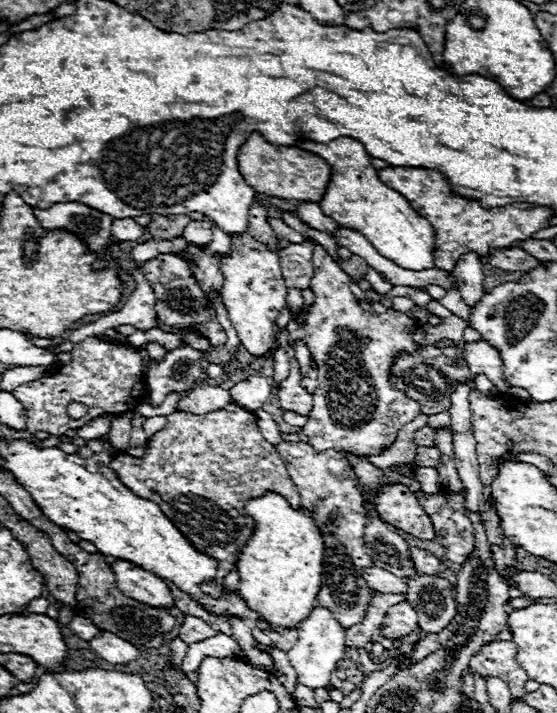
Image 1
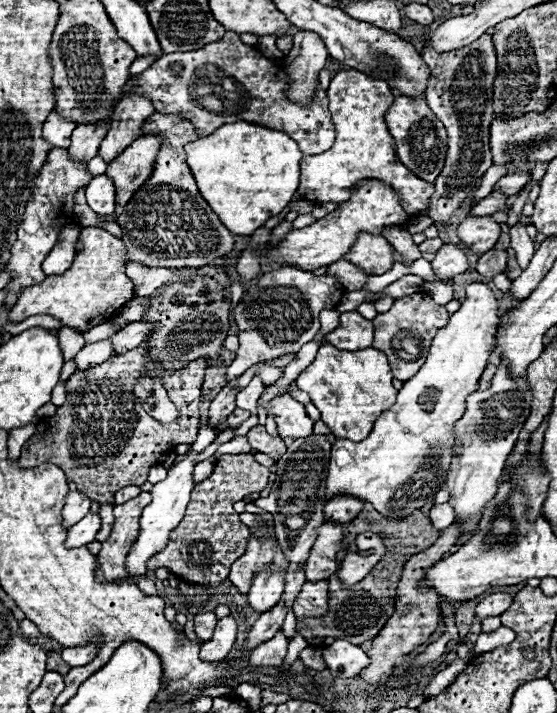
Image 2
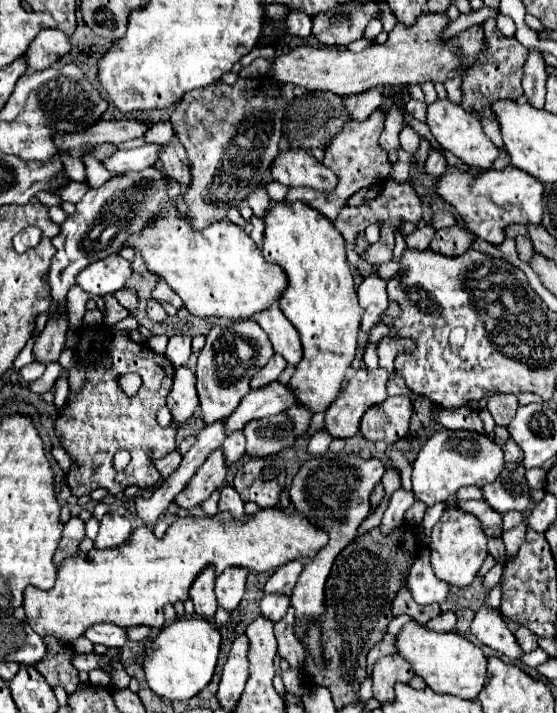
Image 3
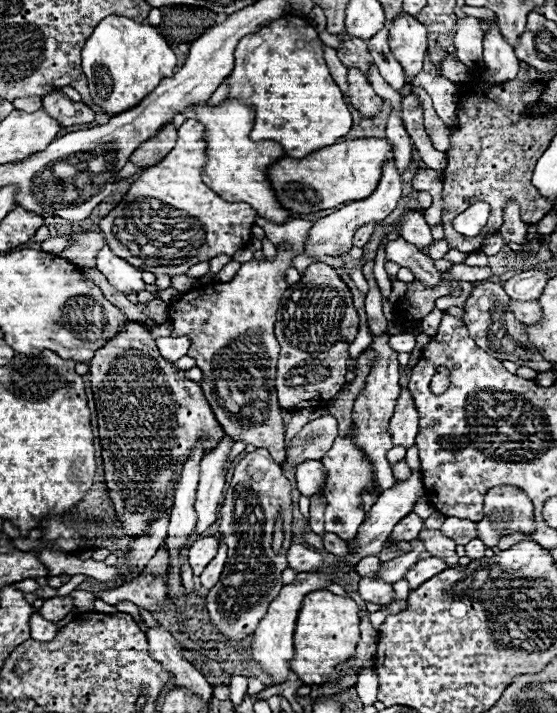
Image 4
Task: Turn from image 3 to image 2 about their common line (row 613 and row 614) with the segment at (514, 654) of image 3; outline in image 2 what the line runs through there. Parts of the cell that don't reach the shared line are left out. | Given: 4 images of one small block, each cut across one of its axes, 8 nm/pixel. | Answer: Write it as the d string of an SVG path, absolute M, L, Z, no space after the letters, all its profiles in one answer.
M494 592L488 594L478 606L476 606L476 616L480 620L488 618L488 616L500 616L502 612L508 610L508 606L512 604L512 596L508 592Z

